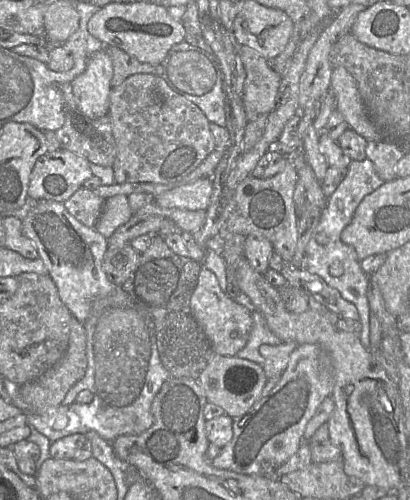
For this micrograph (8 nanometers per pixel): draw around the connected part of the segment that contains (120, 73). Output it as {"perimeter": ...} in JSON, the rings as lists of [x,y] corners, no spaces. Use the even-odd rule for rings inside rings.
{"perimeter":[[[106,46],[105,50],[113,64],[112,88],[119,86],[125,79],[134,74],[146,73],[158,76],[162,74],[160,64],[142,63],[115,46]]]}

